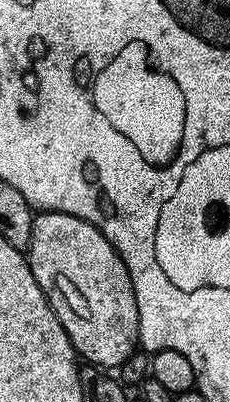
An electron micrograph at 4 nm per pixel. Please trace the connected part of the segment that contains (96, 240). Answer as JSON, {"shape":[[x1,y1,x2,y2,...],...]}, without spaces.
{"shape":[[46,210,38,213,33,219,27,257,39,288,57,313,57,319,63,324,78,355,86,363,98,368,120,368,123,360,132,356,138,345,139,312,135,304,135,288,131,284,129,270,123,264,121,253,113,247,111,240,107,240,107,236,103,236,103,232,95,228,95,224,79,220,79,216]]}

